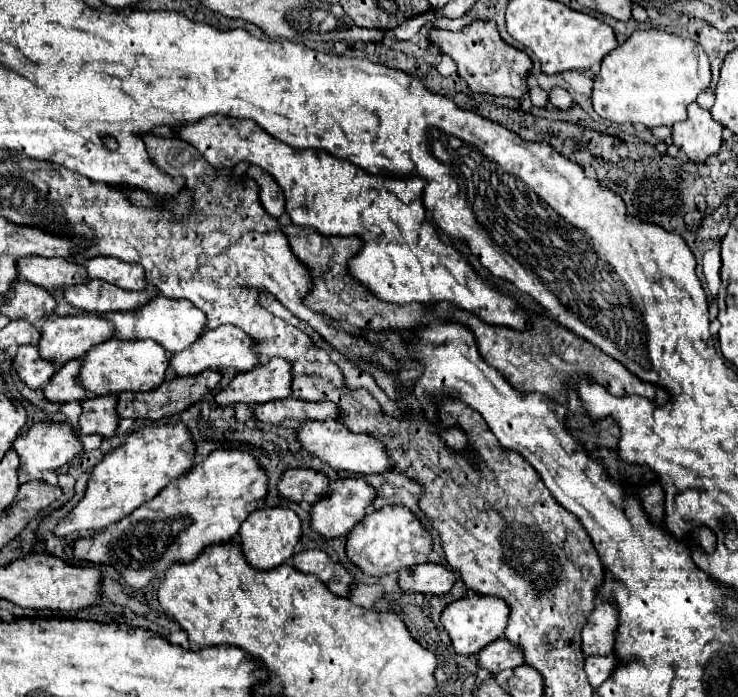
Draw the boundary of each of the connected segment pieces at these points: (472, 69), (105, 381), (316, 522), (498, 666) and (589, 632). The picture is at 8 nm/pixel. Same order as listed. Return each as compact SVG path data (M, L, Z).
M474 20L472 24L464 26L460 32L452 30L430 30L430 42L446 56L450 56L456 66L458 74L468 82L472 92L492 94L492 96L508 96L508 98L522 98L528 92L528 86L524 78L528 76L532 68L532 60L526 52L506 44L494 20Z
M106 340L92 348L80 368L80 384L92 396L106 396L118 392L138 392L150 390L162 384L168 374L168 356L154 340Z
M340 478L330 482L330 496L324 496L322 500L318 500L316 504L312 504L312 512L310 512L310 528L326 538L340 538L346 536L354 524L358 524L368 506L372 504L372 500L376 498L376 490L370 488L362 478Z
M498 638L478 652L478 668L488 670L490 674L498 674L506 668L516 668L520 664L524 664L522 652L506 638Z
M598 602L582 628L582 652L586 656L606 656L614 648L614 628L618 610L610 602Z

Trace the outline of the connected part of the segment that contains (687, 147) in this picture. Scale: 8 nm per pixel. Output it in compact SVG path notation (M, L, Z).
M692 102L688 106L688 120L672 126L672 140L692 162L702 164L720 150L722 128L722 124L712 120L708 110Z

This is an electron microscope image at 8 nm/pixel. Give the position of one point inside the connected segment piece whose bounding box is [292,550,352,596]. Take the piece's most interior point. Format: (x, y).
(316, 562)

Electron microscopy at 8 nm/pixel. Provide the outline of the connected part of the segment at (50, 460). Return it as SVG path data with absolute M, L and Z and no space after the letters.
M36 422L30 430L22 432L14 444L12 450L20 456L20 470L18 470L18 480L20 484L30 482L30 480L40 480L40 474L44 470L58 470L64 464L68 464L80 450L82 444L80 440L72 434L72 428L68 424L58 424L58 422Z

